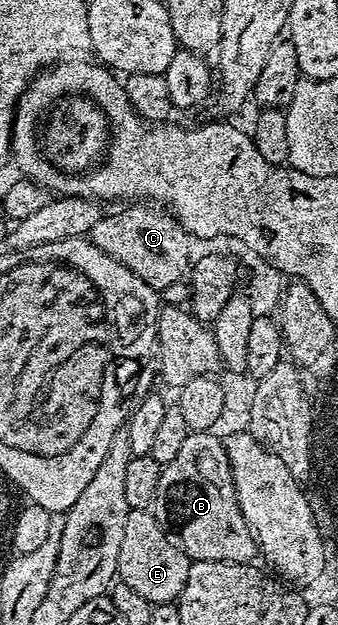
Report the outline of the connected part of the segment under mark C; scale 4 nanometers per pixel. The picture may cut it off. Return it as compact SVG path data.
M129 203L118 209L121 209L118 213L102 215L99 223L91 227L88 240L99 247L99 251L111 255L111 259L123 263L123 267L143 279L147 287L164 291L171 283L182 280L191 268L194 242L177 218L168 209L153 203Z

